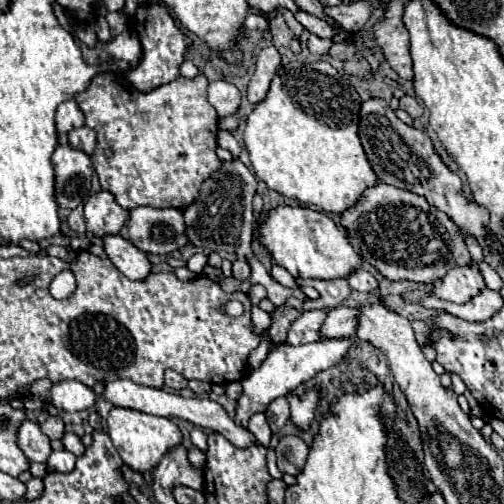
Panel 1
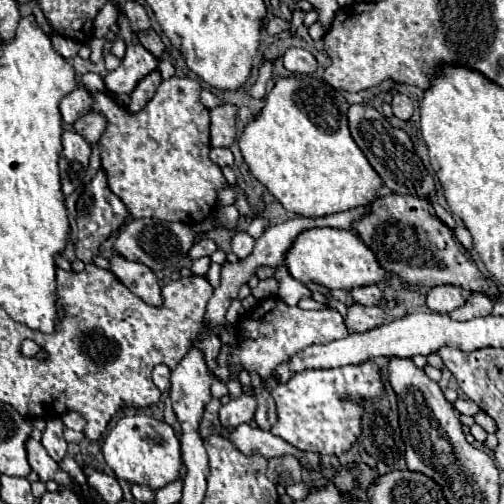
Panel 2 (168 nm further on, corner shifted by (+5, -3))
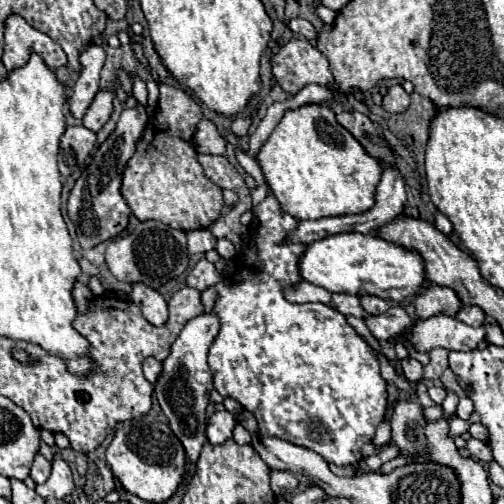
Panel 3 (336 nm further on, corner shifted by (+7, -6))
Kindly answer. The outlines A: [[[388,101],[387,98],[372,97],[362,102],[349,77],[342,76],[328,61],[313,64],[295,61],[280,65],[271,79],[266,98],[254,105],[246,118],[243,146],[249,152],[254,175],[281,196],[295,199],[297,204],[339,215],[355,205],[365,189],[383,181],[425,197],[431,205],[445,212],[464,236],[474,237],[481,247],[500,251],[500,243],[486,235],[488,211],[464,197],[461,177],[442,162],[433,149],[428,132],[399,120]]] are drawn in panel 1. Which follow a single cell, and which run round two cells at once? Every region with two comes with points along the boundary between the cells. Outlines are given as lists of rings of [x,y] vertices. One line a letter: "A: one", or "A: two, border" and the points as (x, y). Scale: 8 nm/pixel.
A: two, border (362, 102), (358, 113), (357, 135), (366, 160), (379, 180)

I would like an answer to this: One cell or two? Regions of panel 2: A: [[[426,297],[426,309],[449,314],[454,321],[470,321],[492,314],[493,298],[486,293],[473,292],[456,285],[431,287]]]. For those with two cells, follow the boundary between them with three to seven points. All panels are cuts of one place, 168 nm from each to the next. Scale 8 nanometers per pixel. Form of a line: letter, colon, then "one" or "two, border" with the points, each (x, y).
A: two, border (472, 291), (460, 306), (448, 313)

